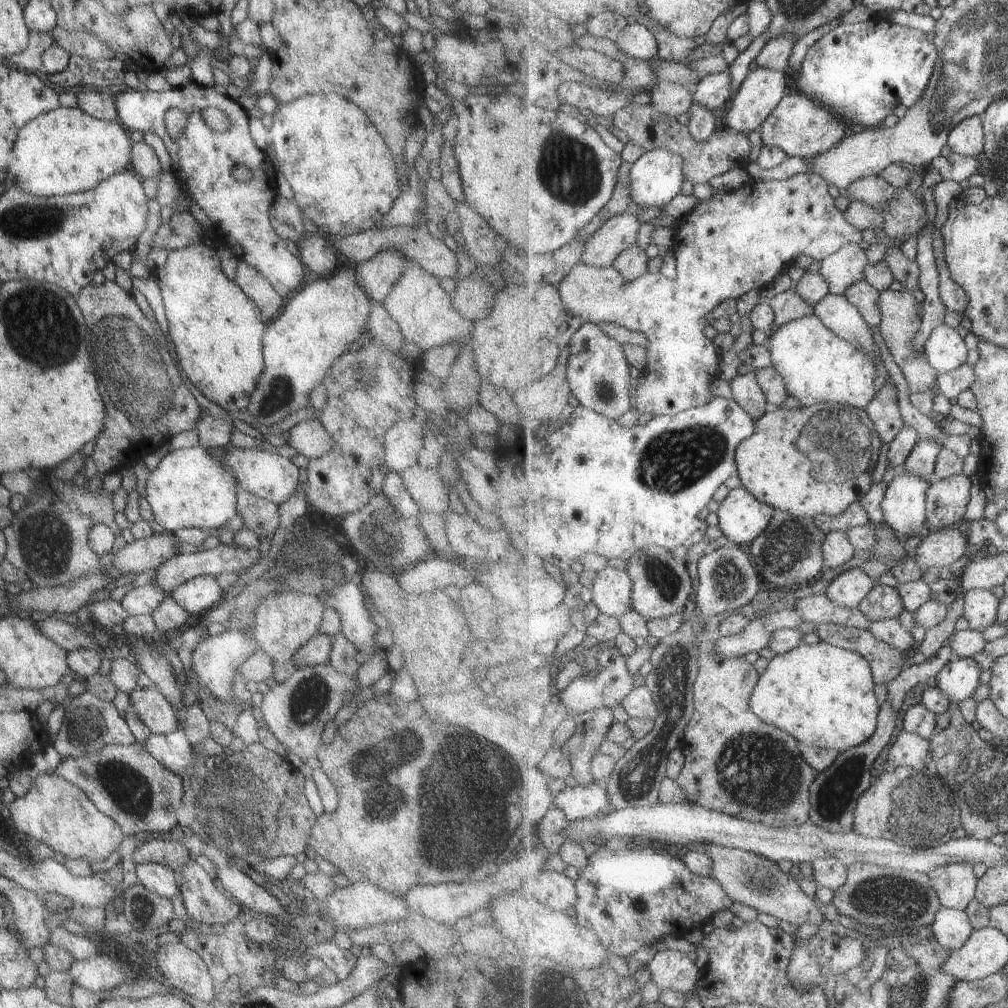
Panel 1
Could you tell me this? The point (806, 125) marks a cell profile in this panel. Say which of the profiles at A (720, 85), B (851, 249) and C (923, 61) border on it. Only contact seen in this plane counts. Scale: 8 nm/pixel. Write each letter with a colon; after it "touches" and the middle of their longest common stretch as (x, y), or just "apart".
A: apart
B: apart
C: touches (826, 107)

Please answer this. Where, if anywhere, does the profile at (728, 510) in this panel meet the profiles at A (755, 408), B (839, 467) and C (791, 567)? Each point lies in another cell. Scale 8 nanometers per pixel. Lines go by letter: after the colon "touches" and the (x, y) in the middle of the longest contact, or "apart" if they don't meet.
A: apart
B: touches (757, 497)
C: touches (764, 530)

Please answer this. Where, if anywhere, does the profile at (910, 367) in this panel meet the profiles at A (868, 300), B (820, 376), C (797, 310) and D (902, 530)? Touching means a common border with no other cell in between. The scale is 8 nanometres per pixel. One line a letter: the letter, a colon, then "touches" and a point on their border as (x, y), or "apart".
A: touches (881, 309)
B: apart
C: apart
D: apart

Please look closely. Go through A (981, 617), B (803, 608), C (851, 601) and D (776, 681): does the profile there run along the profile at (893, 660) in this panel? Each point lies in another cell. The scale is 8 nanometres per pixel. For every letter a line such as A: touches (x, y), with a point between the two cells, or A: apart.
A: apart
B: touches (843, 626)
C: apart
D: touches (856, 652)

